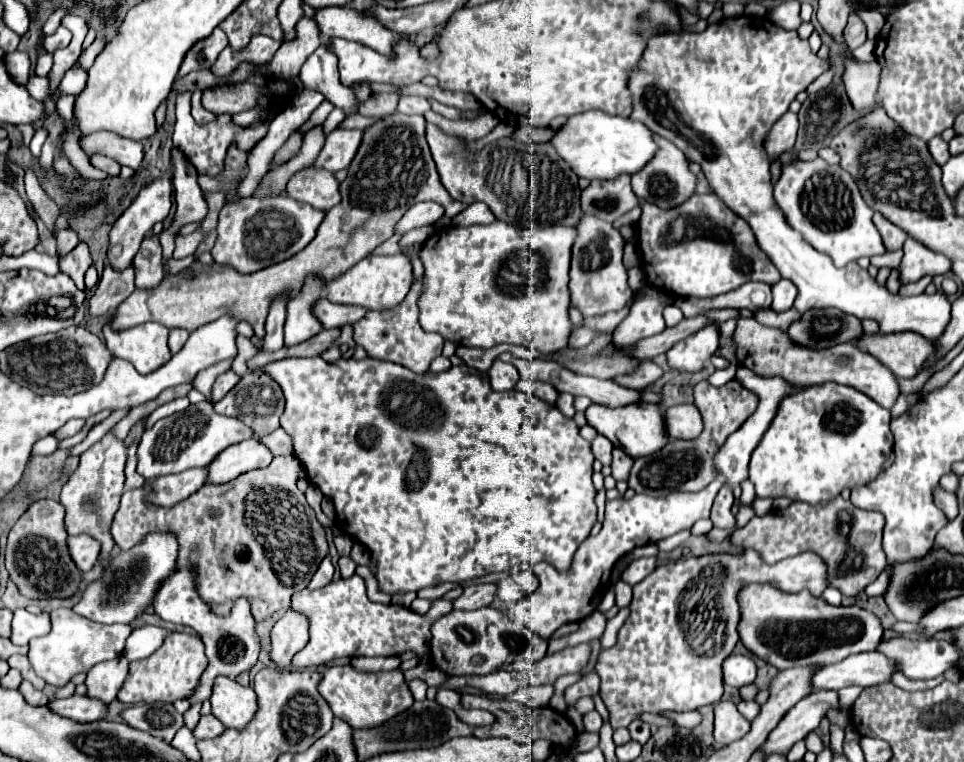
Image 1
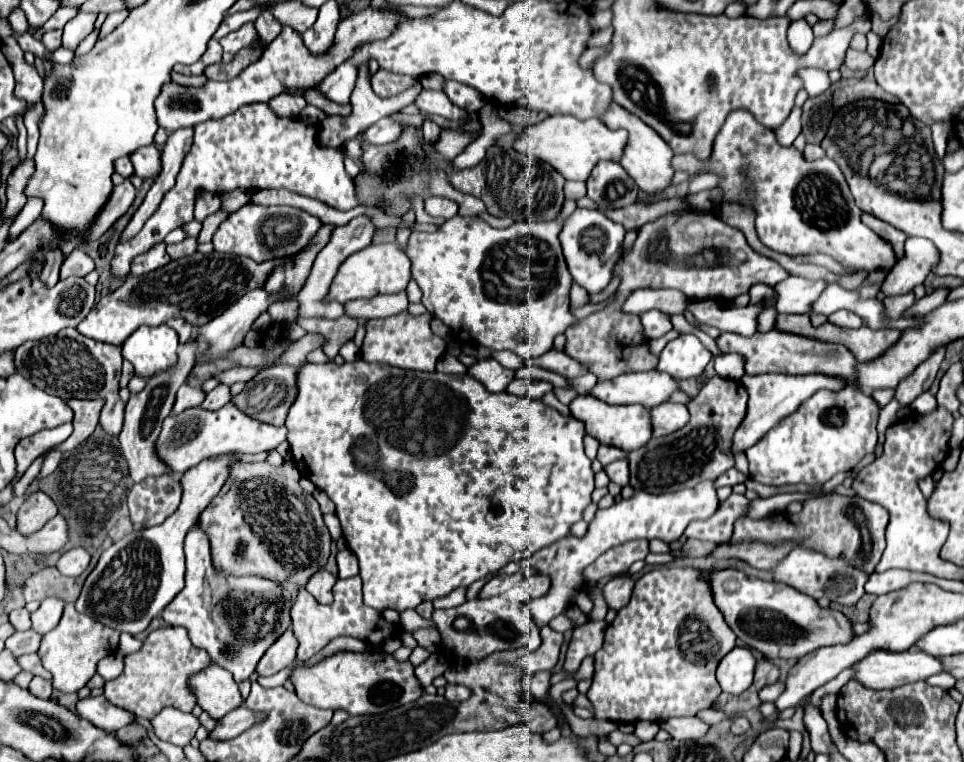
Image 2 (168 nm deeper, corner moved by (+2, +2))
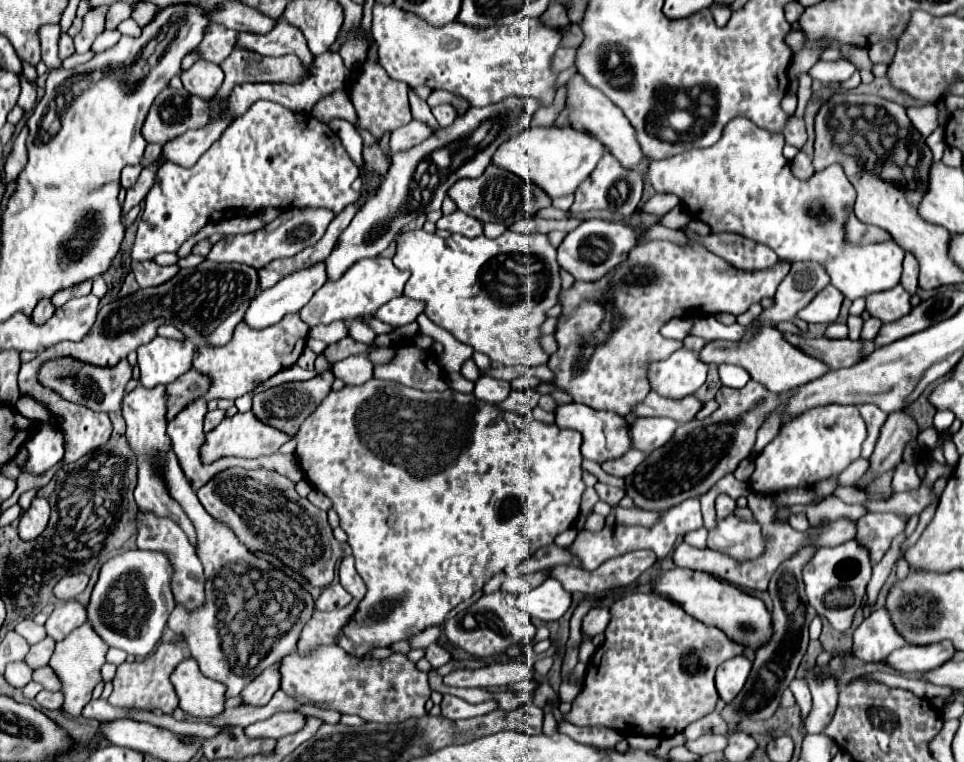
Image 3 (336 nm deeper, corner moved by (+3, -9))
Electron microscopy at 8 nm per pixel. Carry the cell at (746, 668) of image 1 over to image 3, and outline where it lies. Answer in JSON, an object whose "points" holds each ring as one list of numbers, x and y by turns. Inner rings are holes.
{"points":[[737,655,725,661,723,665,719,665,715,675,715,685,717,685,717,693,725,703,731,703,731,699,739,695,739,691,743,689,749,677,749,671,751,671,751,661,743,655]]}

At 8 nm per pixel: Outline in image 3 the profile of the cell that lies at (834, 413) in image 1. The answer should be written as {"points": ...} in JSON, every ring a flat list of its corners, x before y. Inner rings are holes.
{"points":[[823,405,823,407,815,407,811,411,805,411,795,421,785,423,781,427,779,435,755,457,755,471,749,479,749,487,763,495,775,495,781,489,789,489,789,487,807,487,809,489,823,479,843,473,853,461,857,461,861,457,861,447,863,447,865,439,867,439,867,427,855,405]]}

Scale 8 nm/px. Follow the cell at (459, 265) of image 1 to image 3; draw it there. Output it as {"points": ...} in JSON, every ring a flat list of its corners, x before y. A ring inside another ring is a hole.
{"points":[[423,229,405,231,397,239,397,253,393,263,395,267,411,273,405,285,405,295,423,301,425,315,461,343,471,345,475,351,485,353,491,361,503,363,504,366,537,367,547,363,549,355,539,343,541,325,547,319,547,311,559,303,561,295,561,267,557,263,557,249,549,243,547,235,521,235,505,231,495,239,485,235,451,235,441,239,435,233,425,233]]}

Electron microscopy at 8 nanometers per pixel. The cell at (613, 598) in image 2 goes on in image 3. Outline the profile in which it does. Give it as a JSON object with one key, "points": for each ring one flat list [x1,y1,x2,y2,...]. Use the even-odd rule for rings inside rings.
{"points":[[607,605,593,607,593,609,585,615,581,629,593,637,593,635,605,631,605,627,609,625,609,619,611,619,611,611,609,611]]}

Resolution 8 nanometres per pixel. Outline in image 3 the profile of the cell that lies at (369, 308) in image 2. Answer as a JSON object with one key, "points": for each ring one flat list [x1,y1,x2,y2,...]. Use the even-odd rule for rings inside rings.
{"points":[[401,295,401,297,391,299,391,301,385,303,383,307,379,307,379,309,373,313,373,317,379,319,379,321,383,321,383,323,387,323,387,325,399,327,399,325,413,323,421,311,423,311,423,303]]}

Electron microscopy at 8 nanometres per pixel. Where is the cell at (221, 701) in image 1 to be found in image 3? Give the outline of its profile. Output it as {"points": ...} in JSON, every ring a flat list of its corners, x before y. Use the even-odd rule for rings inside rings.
{"points":[[185,659,171,675,171,683,179,695,179,707,197,719,213,719,225,709,227,687,205,677,195,659]]}

